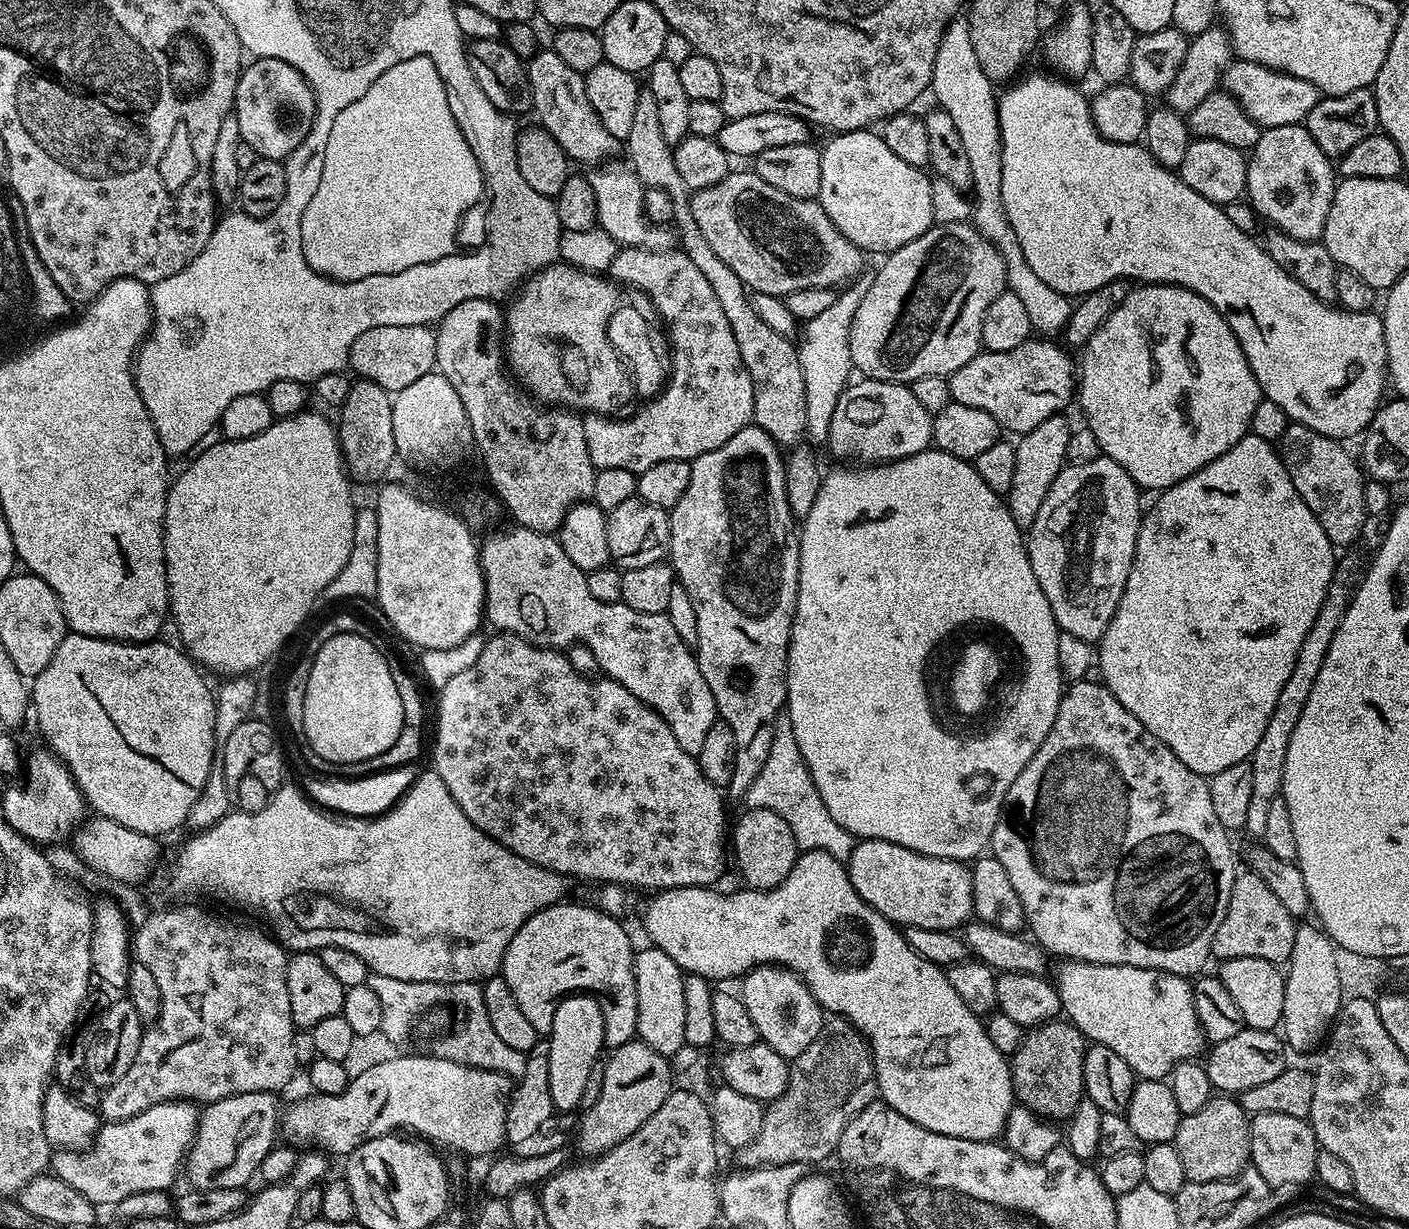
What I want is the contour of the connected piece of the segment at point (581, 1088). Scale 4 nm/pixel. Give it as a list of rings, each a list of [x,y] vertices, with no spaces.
[[[573,993],[565,996],[556,1005],[554,1022],[551,1023],[551,1030],[548,1033],[550,1040],[546,1055],[549,1062],[549,1094],[559,1113],[570,1112],[581,1102],[598,1054],[605,1047],[604,1038],[604,1011],[597,997],[591,994]]]

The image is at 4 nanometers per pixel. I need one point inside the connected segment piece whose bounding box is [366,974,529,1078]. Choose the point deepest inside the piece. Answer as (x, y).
(472, 1041)

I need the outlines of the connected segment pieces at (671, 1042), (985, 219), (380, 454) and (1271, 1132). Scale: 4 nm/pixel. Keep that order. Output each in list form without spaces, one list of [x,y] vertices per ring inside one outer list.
[[[651,946],[635,953],[634,982],[638,998],[638,1022],[636,1036],[646,1046],[658,1050],[658,1054],[669,1058],[675,1057],[686,1038],[686,998],[682,995],[685,973],[670,958],[670,954],[662,954],[662,950]]]
[[[974,204],[971,223],[975,224],[984,237],[999,250],[1006,262],[1006,274],[1008,275],[1007,291],[1018,294],[1022,306],[1026,306],[1026,314],[1030,317],[1033,333],[1044,338],[1052,338],[1063,333],[1064,327],[1072,317],[1073,301],[1069,297],[1058,294],[1058,290],[1050,290],[1034,270],[1030,270],[1030,262],[1022,254],[1022,246],[1018,246],[1018,234],[1008,224],[1006,210],[1002,204]]]
[[[357,379],[351,383],[350,394],[338,410],[338,416],[337,436],[349,477],[353,481],[379,483],[397,457],[391,395],[374,382]]]
[[[1258,1114],[1251,1117],[1252,1154],[1251,1167],[1266,1178],[1273,1190],[1288,1188],[1291,1184],[1304,1184],[1316,1175],[1318,1145],[1311,1123],[1302,1118],[1290,1118],[1290,1114]]]

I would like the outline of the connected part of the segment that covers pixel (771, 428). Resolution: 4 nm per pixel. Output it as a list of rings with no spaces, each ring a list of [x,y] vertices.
[[[647,86],[641,87],[638,94],[638,103],[634,109],[634,122],[630,125],[630,134],[626,141],[626,152],[628,148],[628,156],[632,159],[630,167],[645,188],[664,188],[666,194],[670,194],[670,202],[674,202],[674,232],[678,237],[679,245],[690,258],[690,262],[694,262],[694,266],[698,266],[700,273],[706,277],[706,282],[710,282],[710,287],[713,288],[714,295],[718,297],[718,303],[722,305],[722,311],[730,322],[730,330],[734,330],[734,342],[738,342],[738,354],[742,354],[746,374],[750,374],[750,382],[754,386],[752,418],[755,427],[766,430],[766,434],[770,434],[772,441],[780,445],[781,449],[791,450],[805,439],[808,430],[808,423],[806,422],[806,382],[802,378],[802,362],[800,361],[797,345],[789,337],[770,330],[770,326],[766,326],[766,322],[762,322],[762,318],[758,318],[758,310],[754,310],[749,289],[744,287],[743,282],[738,278],[738,274],[734,274],[734,270],[730,270],[730,266],[726,266],[726,262],[722,262],[722,258],[718,258],[718,254],[714,254],[710,242],[706,242],[702,230],[698,227],[698,222],[694,222],[690,189],[686,186],[686,182],[682,182],[682,177],[678,175],[678,170],[674,167],[673,145],[666,142],[659,121],[660,117],[654,103],[654,94],[650,94]]]

